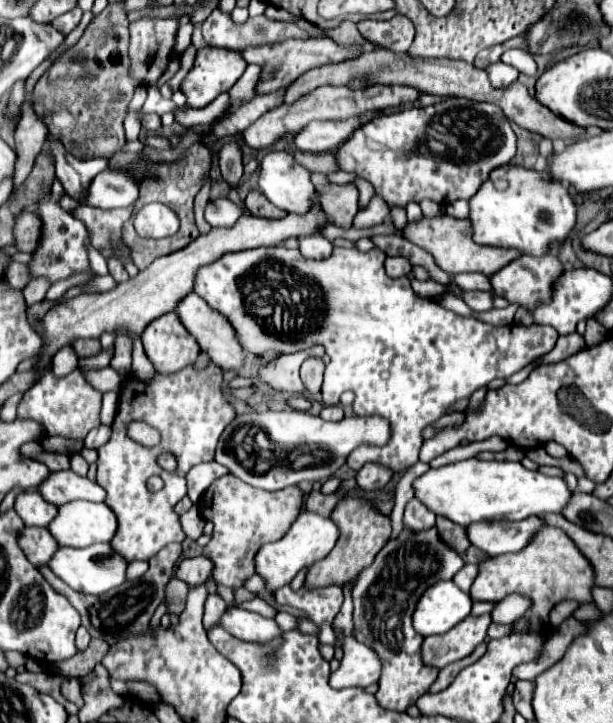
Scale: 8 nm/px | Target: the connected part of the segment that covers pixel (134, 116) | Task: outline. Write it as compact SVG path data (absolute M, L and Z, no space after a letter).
M132 110L124 120L124 128L128 128L128 136L126 136L128 140L136 140L140 136L140 120L138 120L140 114L142 110Z

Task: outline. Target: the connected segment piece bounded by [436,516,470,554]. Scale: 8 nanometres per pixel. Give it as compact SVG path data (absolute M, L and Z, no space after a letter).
M440 516L440 526L436 526L436 530L438 530L438 536L442 536L442 540L446 540L446 544L450 544L450 548L454 548L458 554L466 552L466 548L470 546L466 538L466 530L442 516Z

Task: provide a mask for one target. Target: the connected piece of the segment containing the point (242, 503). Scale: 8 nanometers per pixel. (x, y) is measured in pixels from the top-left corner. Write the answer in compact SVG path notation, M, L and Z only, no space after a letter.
M222 476L212 482L210 500L200 504L206 520L214 522L214 536L204 548L204 556L214 562L214 580L228 588L242 588L244 580L254 574L254 556L266 542L280 540L302 510L302 492L296 486L278 492L252 488L236 476Z

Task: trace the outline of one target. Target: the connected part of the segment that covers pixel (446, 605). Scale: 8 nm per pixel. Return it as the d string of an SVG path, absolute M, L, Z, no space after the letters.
M438 580L418 600L412 614L414 630L422 636L444 634L462 622L472 610L472 598L452 580Z

